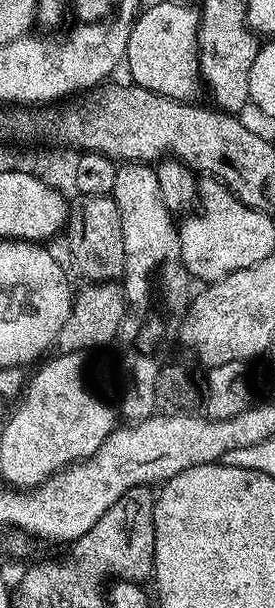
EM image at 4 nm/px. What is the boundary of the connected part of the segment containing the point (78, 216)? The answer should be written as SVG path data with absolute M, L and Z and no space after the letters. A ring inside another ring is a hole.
M82 195L79 201L69 206L68 220L64 226L64 234L71 244L75 256L77 272L91 277L94 283L118 279L126 272L124 259L124 235L120 227L120 211L116 207L113 196Z

